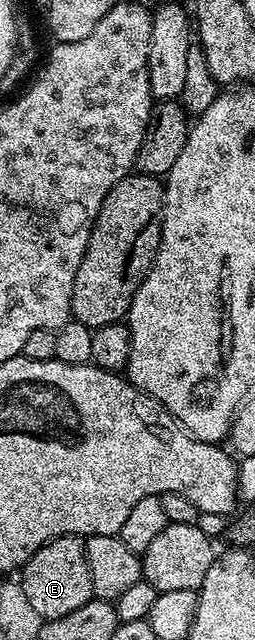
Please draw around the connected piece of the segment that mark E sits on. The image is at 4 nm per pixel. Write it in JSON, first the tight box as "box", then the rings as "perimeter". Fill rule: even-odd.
{"box":[20,535,94,621],"perimeter":[[[63,535],[52,539],[32,554],[20,570],[20,589],[32,603],[33,610],[40,617],[51,621],[60,615],[69,615],[76,607],[84,607],[94,597],[92,575],[88,571],[86,542],[81,537]]]}

